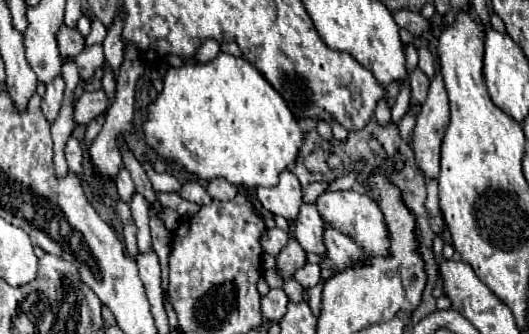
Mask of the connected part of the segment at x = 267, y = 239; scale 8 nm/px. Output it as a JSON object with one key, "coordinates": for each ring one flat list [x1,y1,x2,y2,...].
{"coordinates":[[271,228,267,230,263,236,261,236,261,246,263,246,263,252,271,254,271,256,277,256,281,252,281,248,287,244,289,240,289,234,281,228]]}

